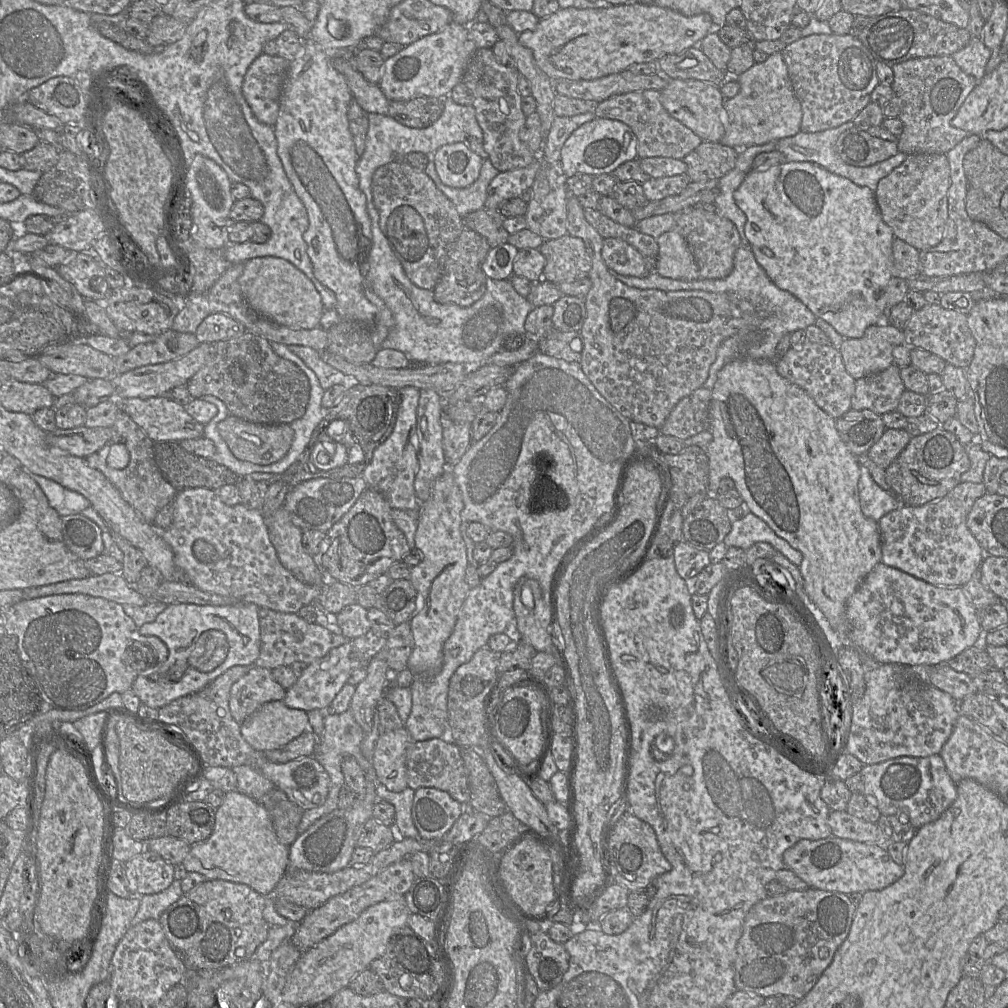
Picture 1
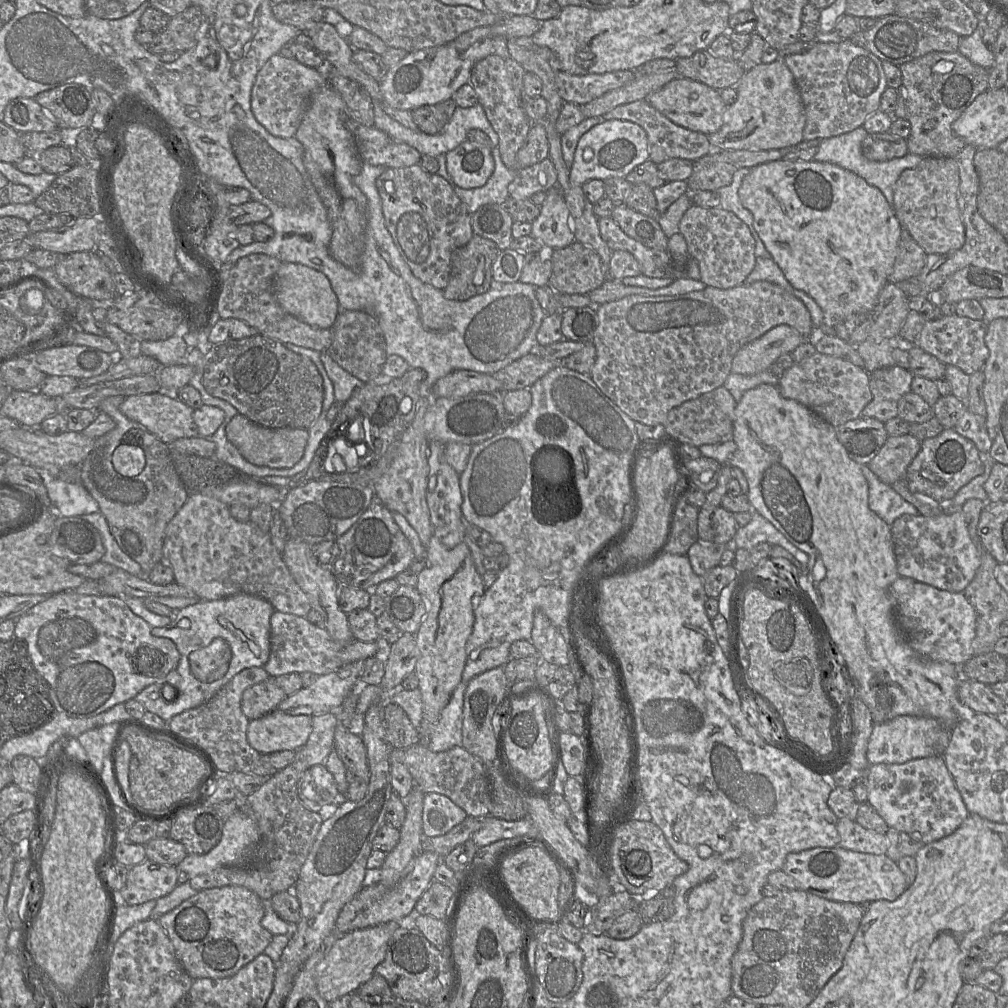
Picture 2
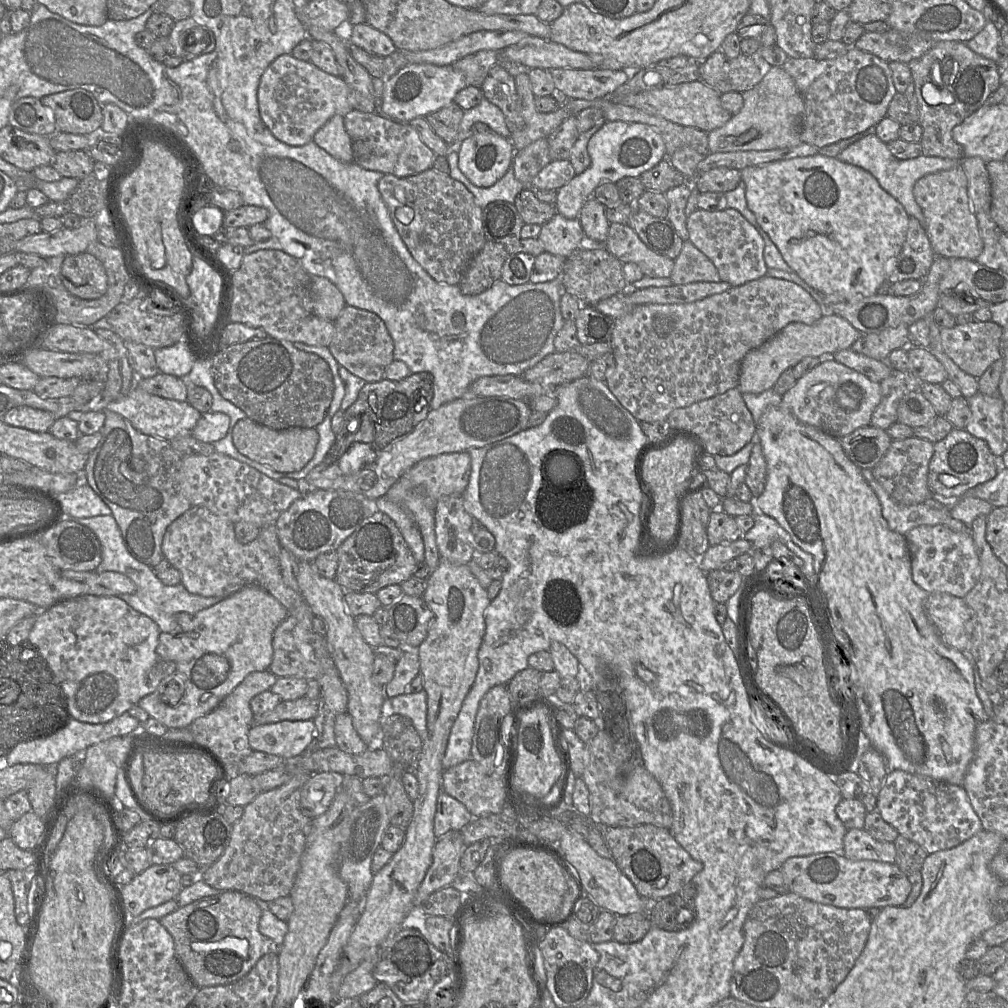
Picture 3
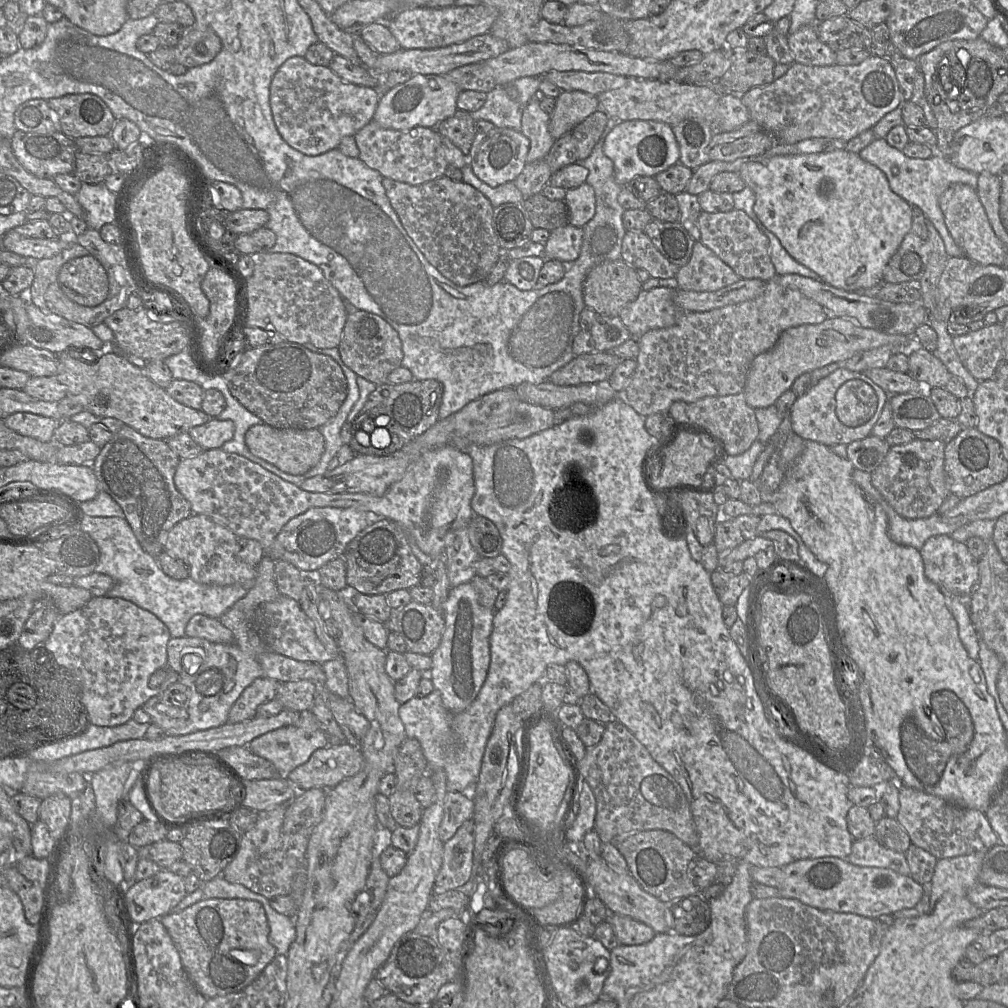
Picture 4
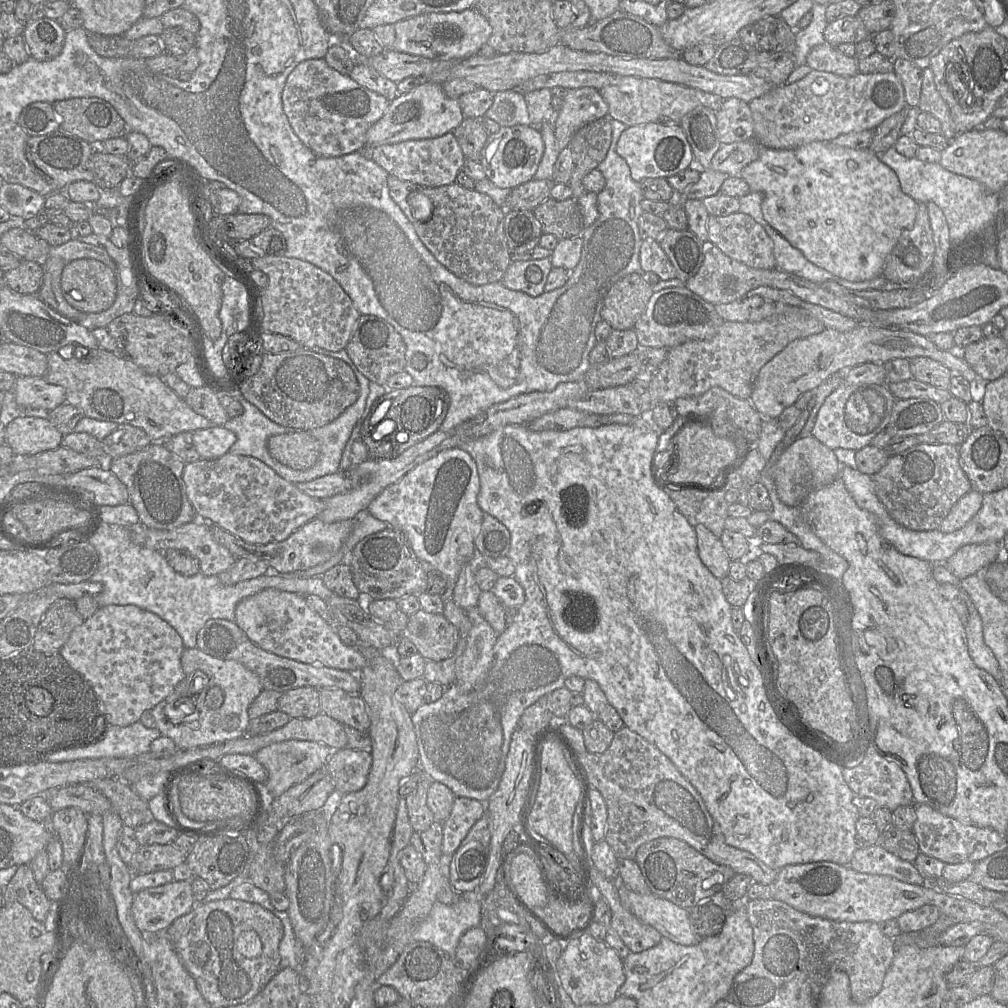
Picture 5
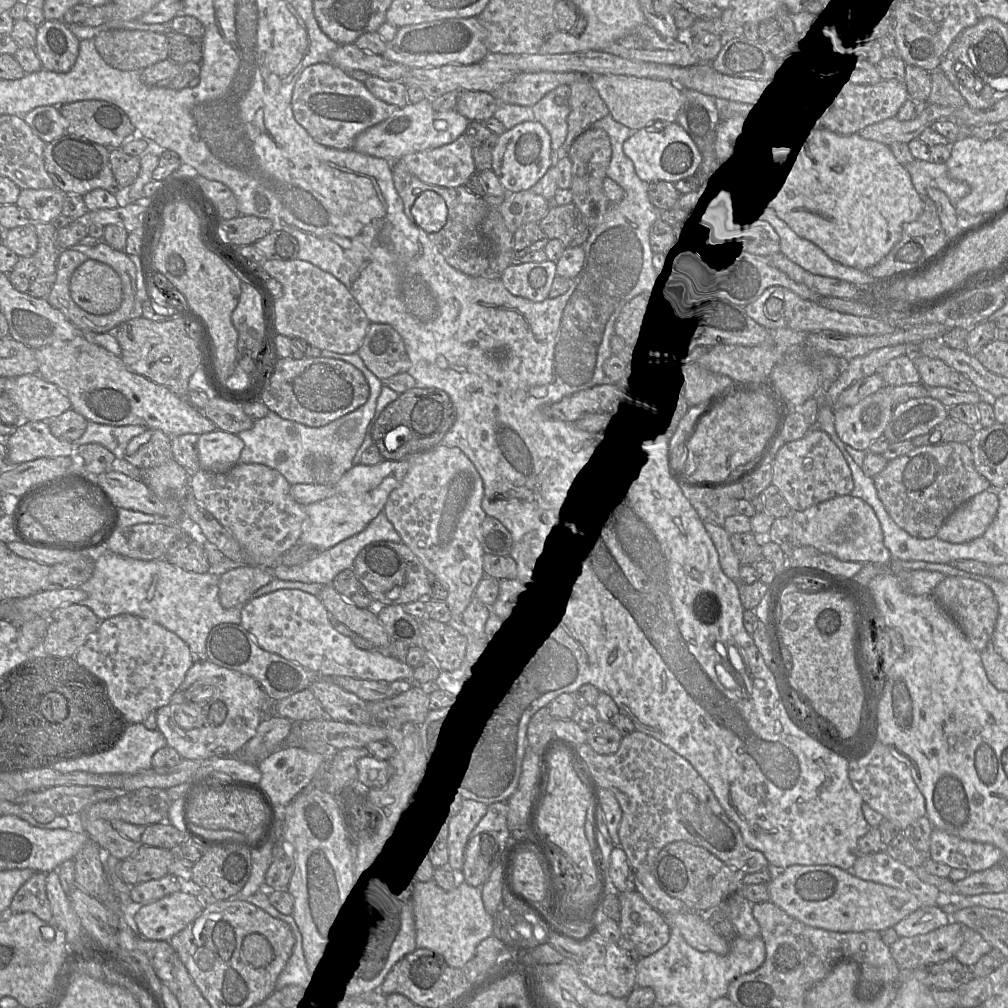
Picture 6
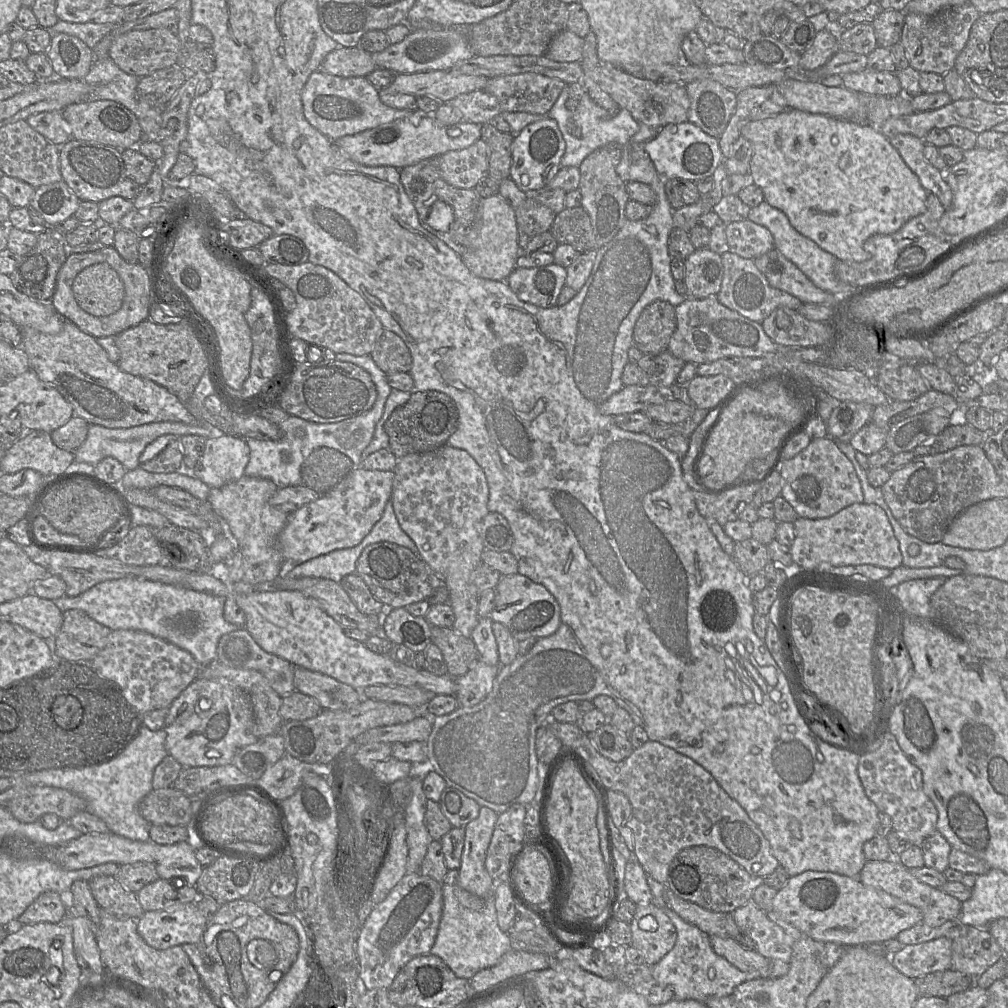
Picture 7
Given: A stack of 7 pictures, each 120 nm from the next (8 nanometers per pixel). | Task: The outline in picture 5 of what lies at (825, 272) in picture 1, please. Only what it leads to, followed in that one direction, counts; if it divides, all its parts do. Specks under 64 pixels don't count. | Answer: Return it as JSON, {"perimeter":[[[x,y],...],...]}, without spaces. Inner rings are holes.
{"perimeter":[[[814,141],[792,149],[761,147],[758,158],[742,169],[740,177],[747,182],[751,191],[759,192],[763,195],[762,214],[772,228],[782,235],[794,248],[800,250],[811,263],[848,281],[860,282],[881,276],[886,260],[897,244],[902,231],[912,229],[915,223],[918,202],[902,191],[896,173],[881,162],[878,155],[870,149],[851,149],[835,145],[831,141]]]}

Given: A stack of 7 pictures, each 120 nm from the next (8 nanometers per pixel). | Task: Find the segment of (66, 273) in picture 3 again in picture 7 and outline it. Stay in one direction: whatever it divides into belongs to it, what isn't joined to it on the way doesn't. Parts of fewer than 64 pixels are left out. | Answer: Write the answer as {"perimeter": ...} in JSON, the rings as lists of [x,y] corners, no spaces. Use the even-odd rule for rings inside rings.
{"perimeter":[[[107,262],[86,267],[72,284],[74,298],[88,314],[105,317],[117,312],[124,300],[124,285]]]}

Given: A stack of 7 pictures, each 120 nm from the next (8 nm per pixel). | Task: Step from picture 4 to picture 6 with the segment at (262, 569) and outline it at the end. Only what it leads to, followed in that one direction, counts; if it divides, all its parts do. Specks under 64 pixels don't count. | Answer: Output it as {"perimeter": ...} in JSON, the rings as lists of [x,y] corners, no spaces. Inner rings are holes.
{"perimeter":[[[209,660],[194,661],[187,671],[179,689],[169,702],[156,710],[157,729],[166,739],[167,745],[174,748],[185,759],[209,759],[233,757],[252,737],[266,715],[272,713],[272,701],[266,697],[258,683],[250,676],[223,668]]]}

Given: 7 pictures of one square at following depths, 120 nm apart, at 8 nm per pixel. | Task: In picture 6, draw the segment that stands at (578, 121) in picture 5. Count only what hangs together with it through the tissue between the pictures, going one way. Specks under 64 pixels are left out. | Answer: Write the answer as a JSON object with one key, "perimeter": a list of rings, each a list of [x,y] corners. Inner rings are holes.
{"perimeter":[[[583,76],[571,84],[570,89],[568,131],[564,144],[559,148],[558,159],[568,155],[572,143],[579,135],[592,127],[596,121],[610,114],[589,76]]]}

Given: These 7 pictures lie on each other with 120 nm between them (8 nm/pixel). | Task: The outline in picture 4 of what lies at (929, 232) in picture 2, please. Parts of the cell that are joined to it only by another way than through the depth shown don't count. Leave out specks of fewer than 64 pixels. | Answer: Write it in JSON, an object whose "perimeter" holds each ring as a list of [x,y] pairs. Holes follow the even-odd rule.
{"perimeter":[[[953,184],[941,194],[939,206],[949,234],[966,257],[980,265],[1004,265],[1005,247],[994,233],[976,189],[966,184]]]}

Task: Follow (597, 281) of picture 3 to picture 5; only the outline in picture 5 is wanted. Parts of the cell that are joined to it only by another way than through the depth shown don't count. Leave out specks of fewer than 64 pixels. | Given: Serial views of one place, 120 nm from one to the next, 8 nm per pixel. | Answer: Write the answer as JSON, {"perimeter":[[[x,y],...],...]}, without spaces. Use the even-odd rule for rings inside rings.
{"perimeter":[[[632,273],[615,283],[600,315],[613,329],[633,329],[644,313],[654,291],[640,273]]]}

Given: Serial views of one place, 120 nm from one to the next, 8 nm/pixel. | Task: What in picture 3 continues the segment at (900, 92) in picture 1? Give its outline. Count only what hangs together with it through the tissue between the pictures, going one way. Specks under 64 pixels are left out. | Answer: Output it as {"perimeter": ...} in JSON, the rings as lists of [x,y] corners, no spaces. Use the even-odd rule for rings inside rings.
{"perimeter":[[[941,41],[920,58],[910,61],[908,66],[918,101],[918,124],[923,129],[920,141],[922,155],[961,161],[965,157],[964,149],[954,141],[952,130],[980,109],[1001,85],[998,64],[975,53],[964,42]],[[947,62],[958,64],[958,71],[948,83],[939,83],[937,78],[942,75],[933,74],[933,66],[940,64],[947,70]]]}

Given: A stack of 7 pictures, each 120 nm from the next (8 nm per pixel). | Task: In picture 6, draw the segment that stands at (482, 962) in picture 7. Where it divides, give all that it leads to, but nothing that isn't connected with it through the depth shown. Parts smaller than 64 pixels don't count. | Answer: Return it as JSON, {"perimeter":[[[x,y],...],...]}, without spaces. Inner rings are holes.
{"perimeter":[[[464,881],[451,891],[445,891],[436,883],[415,885],[415,929],[417,948],[427,948],[440,954],[446,963],[462,968],[470,961],[478,945],[493,935],[494,919],[486,910],[481,887]]]}

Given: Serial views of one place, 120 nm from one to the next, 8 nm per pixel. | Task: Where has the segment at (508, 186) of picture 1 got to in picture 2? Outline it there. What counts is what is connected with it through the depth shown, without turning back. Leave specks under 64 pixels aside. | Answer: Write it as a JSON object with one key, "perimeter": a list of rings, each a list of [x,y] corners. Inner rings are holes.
{"perimeter":[[[547,158],[540,163],[519,170],[508,187],[509,197],[527,200],[537,192],[547,192],[557,186],[557,173]]]}

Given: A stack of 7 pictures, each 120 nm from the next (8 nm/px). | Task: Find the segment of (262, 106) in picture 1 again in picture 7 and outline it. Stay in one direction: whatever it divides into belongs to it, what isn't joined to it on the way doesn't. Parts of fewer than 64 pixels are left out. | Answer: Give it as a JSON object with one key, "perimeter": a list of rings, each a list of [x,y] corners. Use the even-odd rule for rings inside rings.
{"perimeter":[[[320,70],[309,76],[301,92],[301,101],[306,120],[331,141],[397,119],[419,120],[422,116],[429,115],[418,109],[404,110],[385,105],[379,98],[379,90],[365,77],[340,77]]]}

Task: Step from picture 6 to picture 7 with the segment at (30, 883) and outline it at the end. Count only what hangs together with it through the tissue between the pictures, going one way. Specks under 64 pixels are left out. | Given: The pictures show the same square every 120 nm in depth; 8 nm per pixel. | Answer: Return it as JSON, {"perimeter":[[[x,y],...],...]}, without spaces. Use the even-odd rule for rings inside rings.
{"perimeter":[[[46,891],[39,895],[19,916],[21,925],[49,922],[60,923],[67,914],[67,907],[59,893]]]}

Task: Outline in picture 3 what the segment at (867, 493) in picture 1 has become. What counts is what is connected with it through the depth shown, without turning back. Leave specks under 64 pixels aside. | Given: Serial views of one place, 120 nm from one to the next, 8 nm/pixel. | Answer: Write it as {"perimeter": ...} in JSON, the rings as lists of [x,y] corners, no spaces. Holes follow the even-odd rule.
{"perimeter":[[[861,469],[861,474],[870,488],[876,494],[882,508],[882,515],[889,528],[901,535],[905,535],[911,529],[929,525],[943,524],[950,514],[948,507],[934,509],[925,504],[902,505],[891,498],[881,484],[874,478],[871,469]]]}

